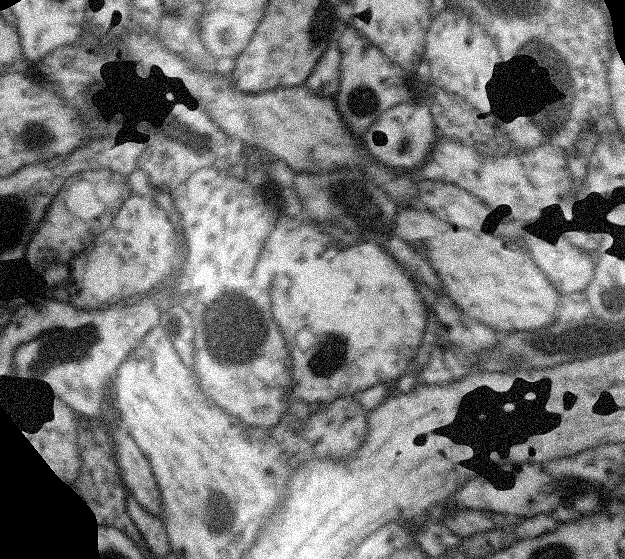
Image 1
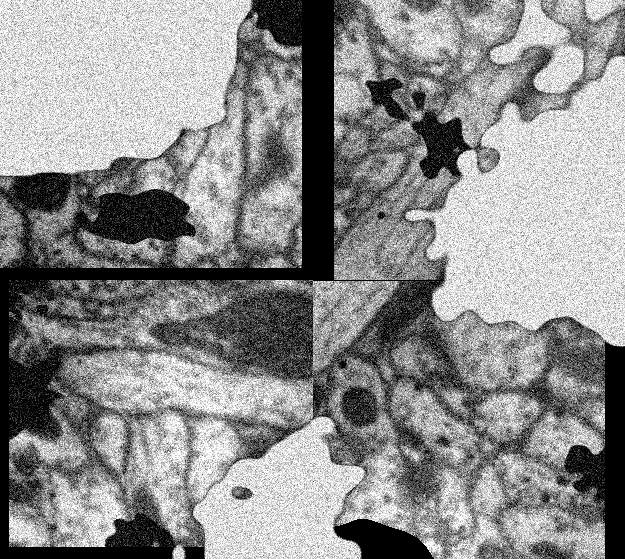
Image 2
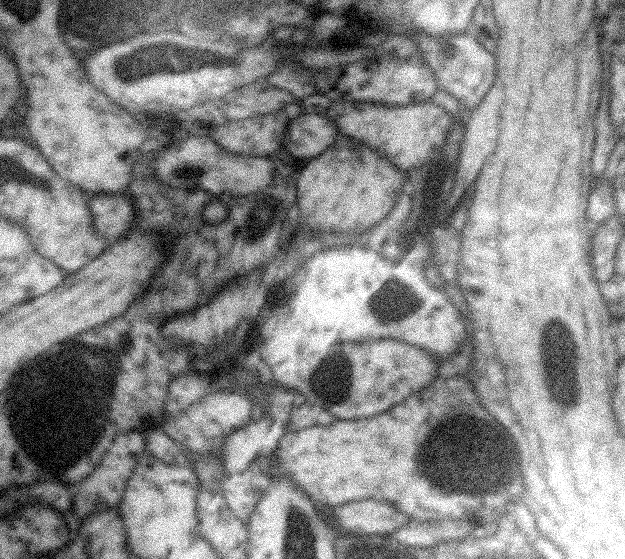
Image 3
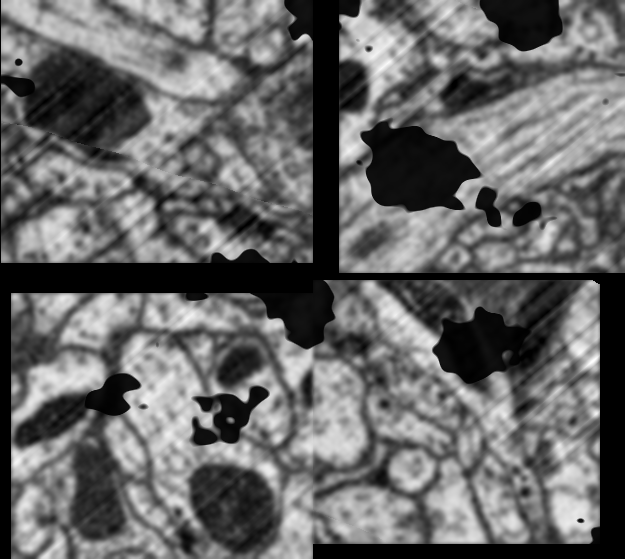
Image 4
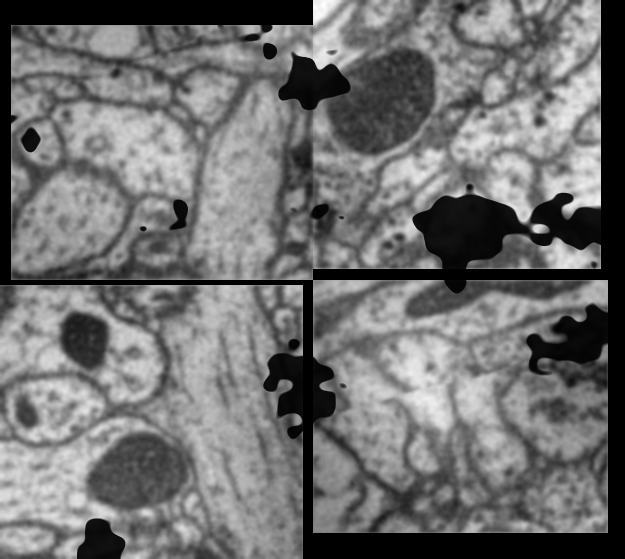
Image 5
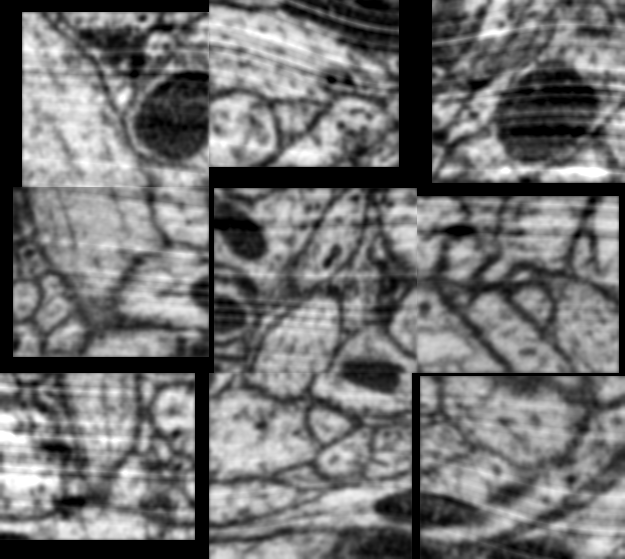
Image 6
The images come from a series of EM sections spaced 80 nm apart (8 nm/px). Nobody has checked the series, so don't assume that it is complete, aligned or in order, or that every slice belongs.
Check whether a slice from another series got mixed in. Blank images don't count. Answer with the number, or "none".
none

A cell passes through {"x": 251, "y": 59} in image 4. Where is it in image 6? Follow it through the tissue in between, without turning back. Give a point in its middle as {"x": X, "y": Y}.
{"x": 530, "y": 296}

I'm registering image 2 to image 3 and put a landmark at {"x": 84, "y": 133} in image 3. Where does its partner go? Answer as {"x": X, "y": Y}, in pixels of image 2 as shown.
{"x": 93, "y": 525}

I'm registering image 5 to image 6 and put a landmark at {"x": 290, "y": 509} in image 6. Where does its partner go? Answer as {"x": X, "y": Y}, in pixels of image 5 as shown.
{"x": 47, "y": 72}

